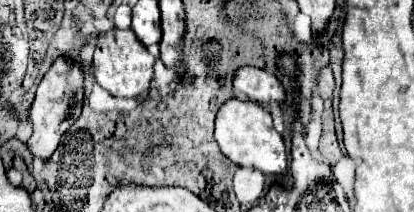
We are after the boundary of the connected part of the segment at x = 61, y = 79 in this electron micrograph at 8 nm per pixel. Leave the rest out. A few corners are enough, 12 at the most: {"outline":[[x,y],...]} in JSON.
{"outline":[[58,57],[30,107],[28,147],[48,159],[80,117],[82,63]]}

